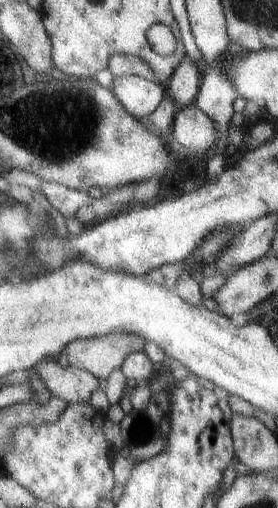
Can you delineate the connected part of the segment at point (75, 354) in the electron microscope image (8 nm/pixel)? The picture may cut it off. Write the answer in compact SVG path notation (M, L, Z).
M111 333L73 340L66 346L65 352L71 365L91 371L104 382L110 372L121 369L127 357L145 343L133 333Z

